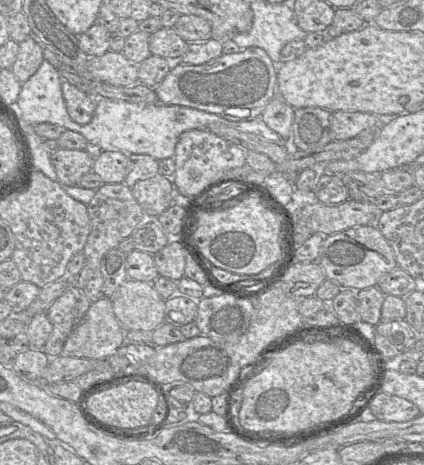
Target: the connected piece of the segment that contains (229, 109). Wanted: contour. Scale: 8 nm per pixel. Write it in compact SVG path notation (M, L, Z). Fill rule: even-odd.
M260 47L221 54L201 65L177 63L154 88L158 102L194 108L241 122L260 117L269 101L277 96L277 66Z

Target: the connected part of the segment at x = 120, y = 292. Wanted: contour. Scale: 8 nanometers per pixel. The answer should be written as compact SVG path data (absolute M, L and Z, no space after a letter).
M132 279L120 285L111 297L114 314L124 328L128 330L154 331L165 322L165 302L155 289L153 283Z

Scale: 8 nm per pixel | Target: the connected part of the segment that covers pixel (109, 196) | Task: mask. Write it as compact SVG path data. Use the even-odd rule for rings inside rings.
M124 182L103 183L96 189L95 195L87 205L91 228L83 248L84 264L76 277L76 286L86 295L91 303L96 302L103 295L103 277L101 261L103 256L128 236L144 220L144 212L134 198L131 187Z

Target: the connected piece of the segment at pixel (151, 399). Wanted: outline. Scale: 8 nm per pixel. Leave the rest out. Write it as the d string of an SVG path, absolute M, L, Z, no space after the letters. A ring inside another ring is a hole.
M132 381L91 396L89 411L105 425L137 430L148 427L158 409L159 397L147 383Z

